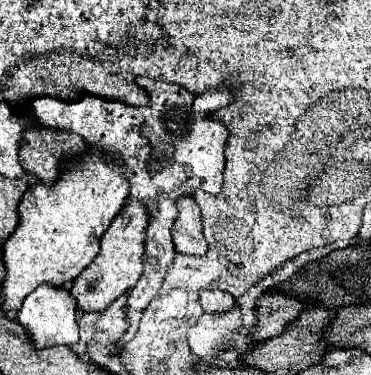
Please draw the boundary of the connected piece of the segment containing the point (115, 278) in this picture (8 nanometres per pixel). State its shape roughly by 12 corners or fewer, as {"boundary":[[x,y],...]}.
{"boundary":[[128,201],[74,279],[78,313],[140,279],[148,213]]}

